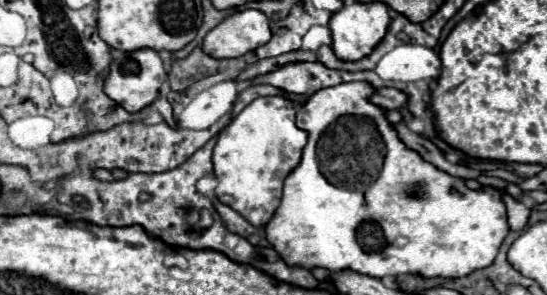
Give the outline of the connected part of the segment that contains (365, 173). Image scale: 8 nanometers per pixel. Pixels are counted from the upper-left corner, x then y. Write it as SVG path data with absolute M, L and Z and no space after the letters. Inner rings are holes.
M340 83L336 87L316 91L308 103L300 107L296 125L308 133L308 145L300 165L286 177L282 203L266 225L270 245L288 265L300 265L306 269L324 267L328 271L354 269L378 279L386 275L398 277L402 273L418 273L424 277L464 277L476 269L490 267L510 231L502 193L492 187L472 191L466 187L464 179L436 169L418 157L416 151L406 149L406 145L394 137L394 129L390 129L382 109L366 101L366 93L370 93L370 89L372 87L368 83ZM370 219L376 221L382 231L368 231L368 237L358 235L360 223Z

